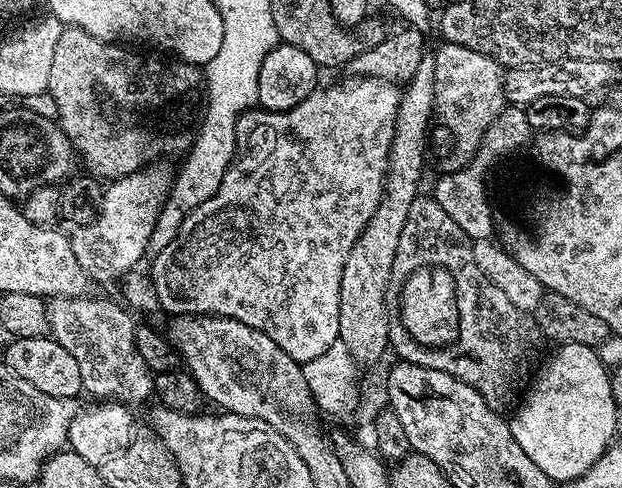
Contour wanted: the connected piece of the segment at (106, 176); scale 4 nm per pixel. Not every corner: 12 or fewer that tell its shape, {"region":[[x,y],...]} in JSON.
{"region":[[63,27],[48,95],[102,182],[198,136],[199,65]]}

